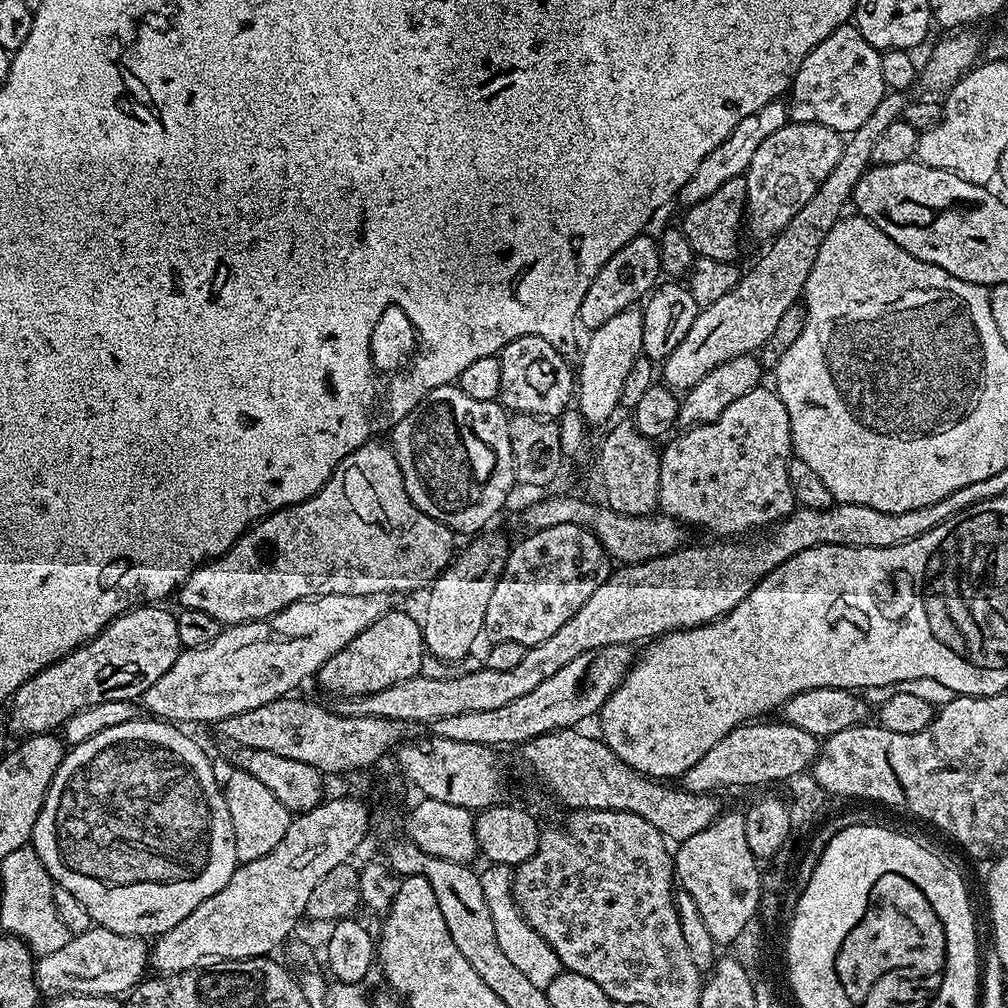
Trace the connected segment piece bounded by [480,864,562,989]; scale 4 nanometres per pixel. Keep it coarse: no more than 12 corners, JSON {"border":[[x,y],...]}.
{"border":[[513,869],[480,872],[506,958],[547,989],[558,954],[525,922],[512,896]]}

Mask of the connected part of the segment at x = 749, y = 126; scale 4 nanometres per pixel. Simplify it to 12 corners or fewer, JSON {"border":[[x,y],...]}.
{"border":[[783,99],[754,110],[710,150],[678,193],[691,206],[744,176],[789,123]]}

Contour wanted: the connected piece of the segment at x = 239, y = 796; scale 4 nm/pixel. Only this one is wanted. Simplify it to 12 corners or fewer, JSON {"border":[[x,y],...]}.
{"border":[[233,769],[224,801],[236,859],[256,861],[292,814],[260,781]]}

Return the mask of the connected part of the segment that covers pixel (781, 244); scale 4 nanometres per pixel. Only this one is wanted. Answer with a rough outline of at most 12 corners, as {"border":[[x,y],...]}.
{"border":[[905,93],[847,133],[842,158],[749,272],[662,362],[683,394],[759,353],[797,307],[830,230]]}

